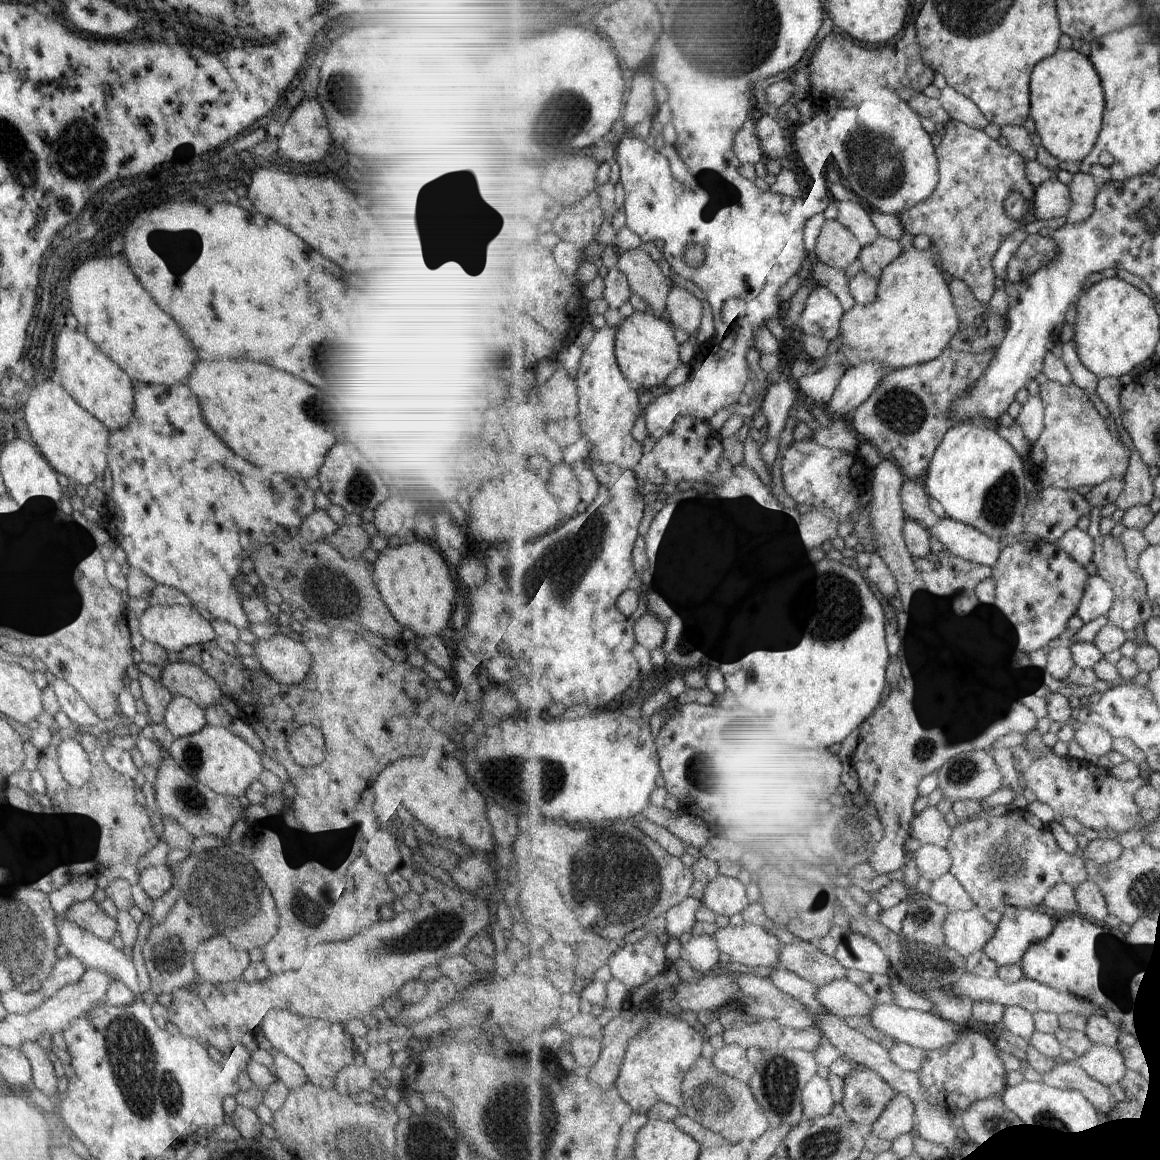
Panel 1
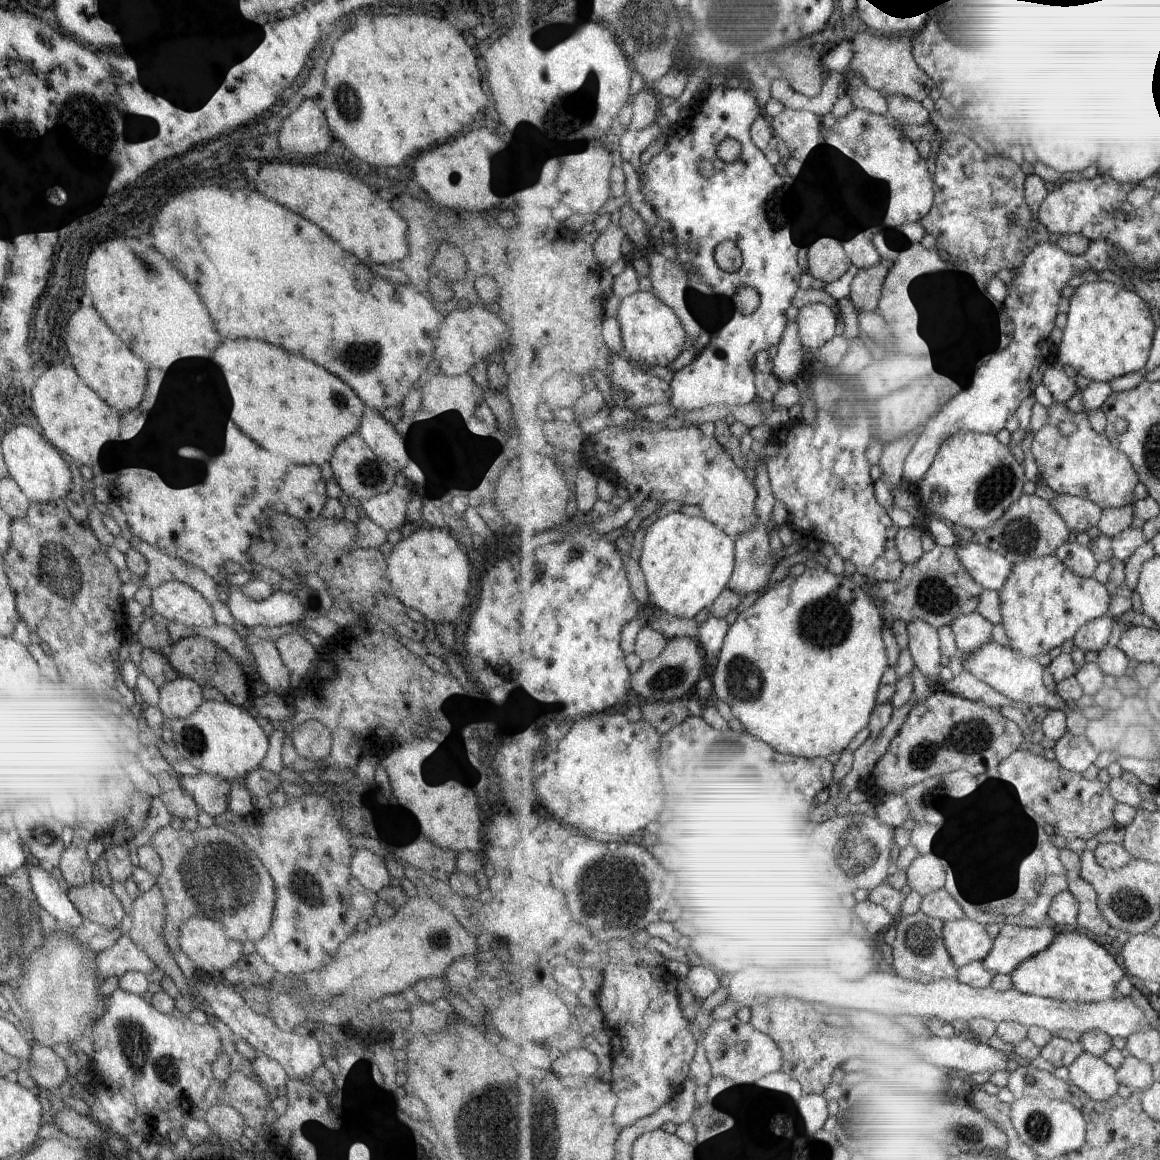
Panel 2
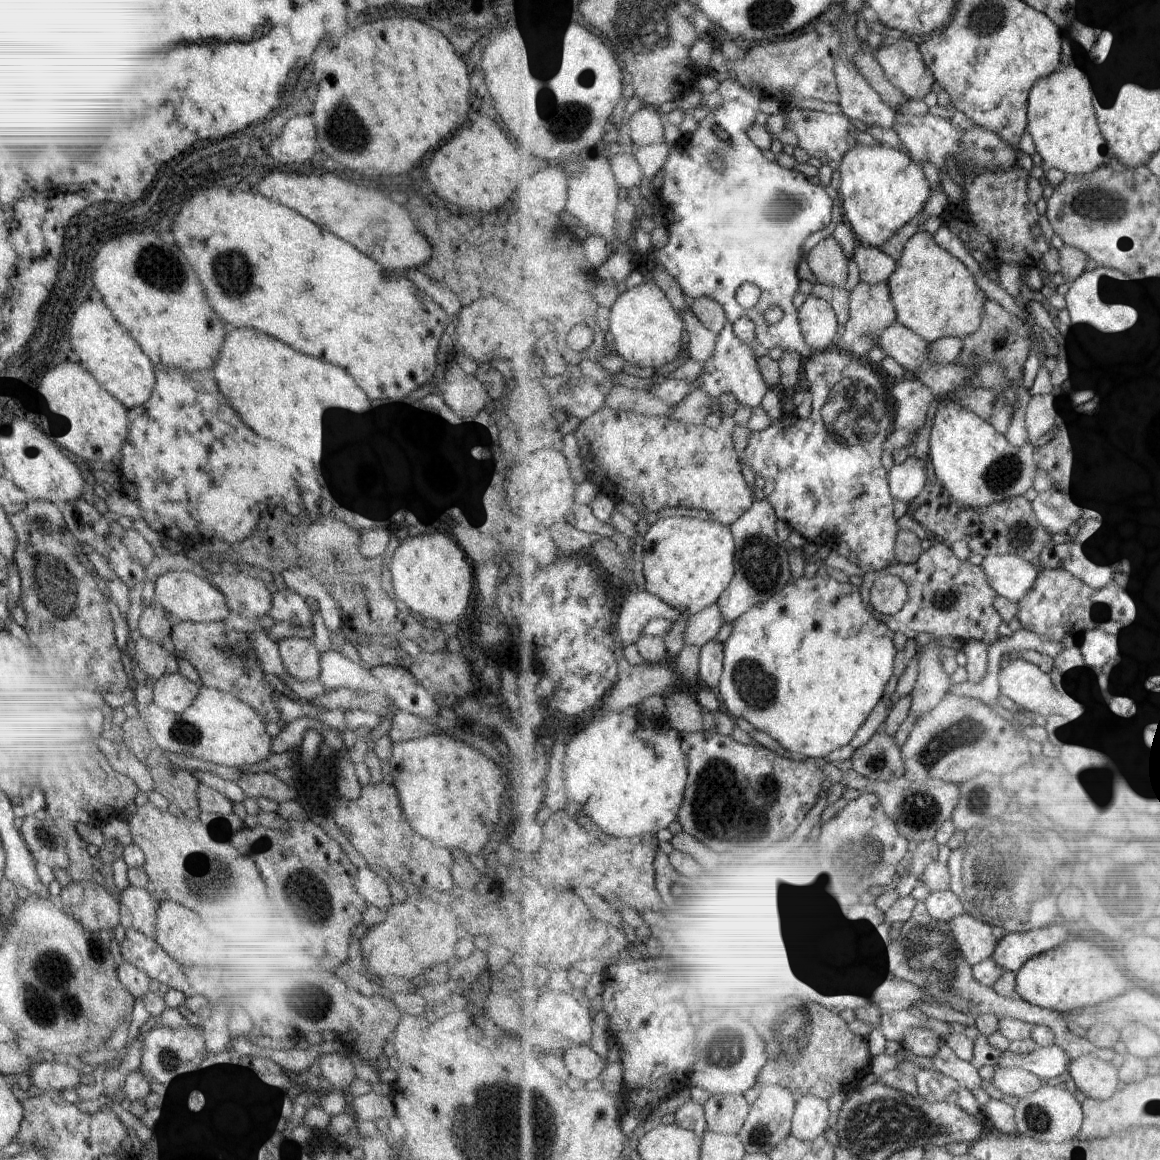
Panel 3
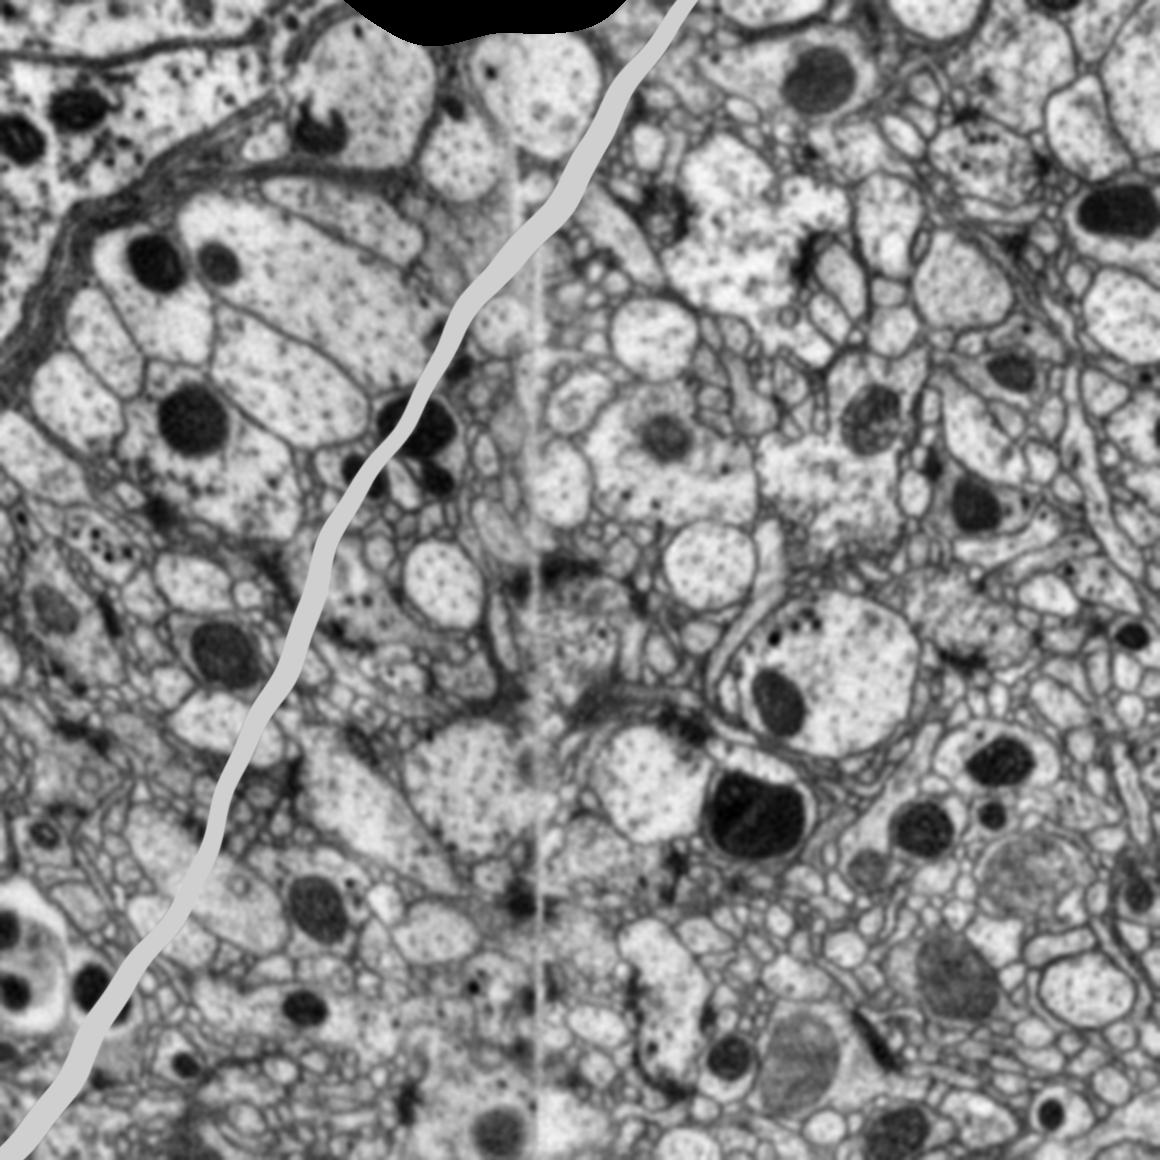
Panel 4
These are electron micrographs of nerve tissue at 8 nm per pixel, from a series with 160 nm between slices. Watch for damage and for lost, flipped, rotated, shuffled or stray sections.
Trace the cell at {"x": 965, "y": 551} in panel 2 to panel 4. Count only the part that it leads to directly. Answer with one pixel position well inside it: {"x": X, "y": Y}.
{"x": 1046, "y": 593}

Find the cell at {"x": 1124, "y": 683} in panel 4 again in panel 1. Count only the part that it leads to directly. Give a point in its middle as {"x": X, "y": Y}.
{"x": 1098, "y": 600}

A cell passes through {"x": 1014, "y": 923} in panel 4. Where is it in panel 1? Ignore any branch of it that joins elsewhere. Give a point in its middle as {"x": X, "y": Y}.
{"x": 968, "y": 933}

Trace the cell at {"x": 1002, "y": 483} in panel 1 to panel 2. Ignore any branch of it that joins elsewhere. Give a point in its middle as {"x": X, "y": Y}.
{"x": 974, "y": 480}

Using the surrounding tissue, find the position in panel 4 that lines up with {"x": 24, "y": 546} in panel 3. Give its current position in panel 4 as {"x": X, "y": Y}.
{"x": 13, "y": 540}

